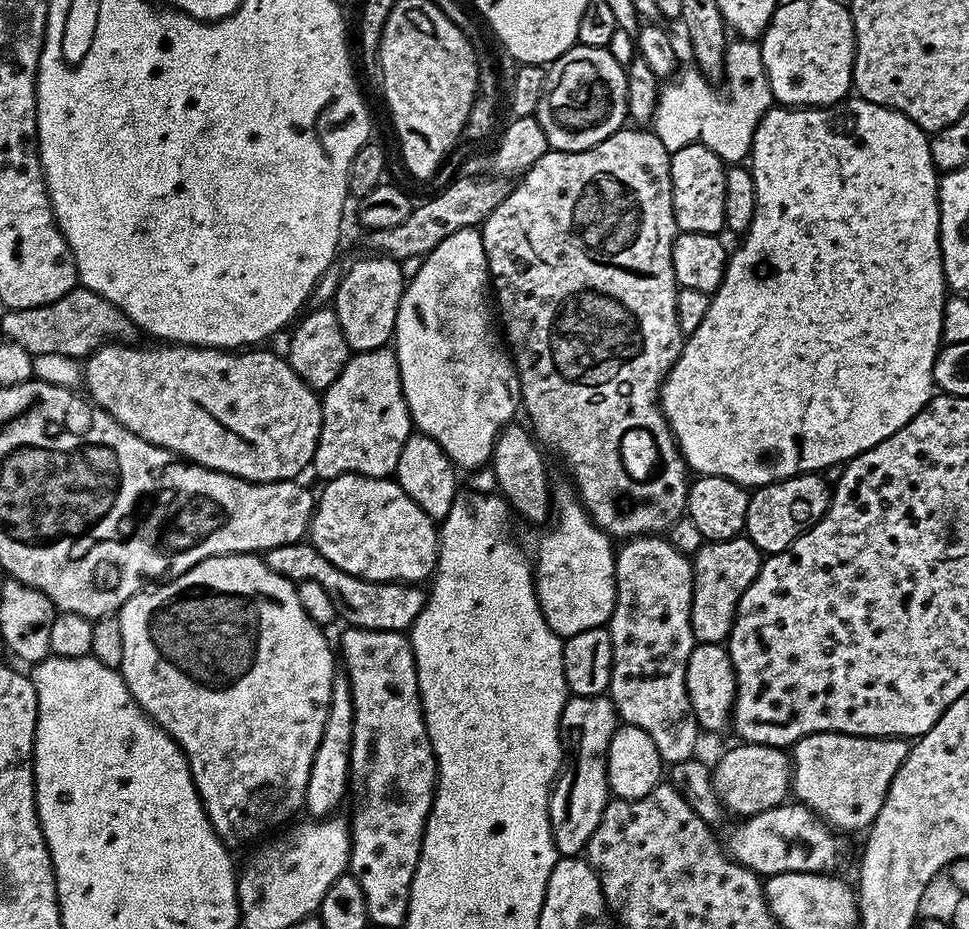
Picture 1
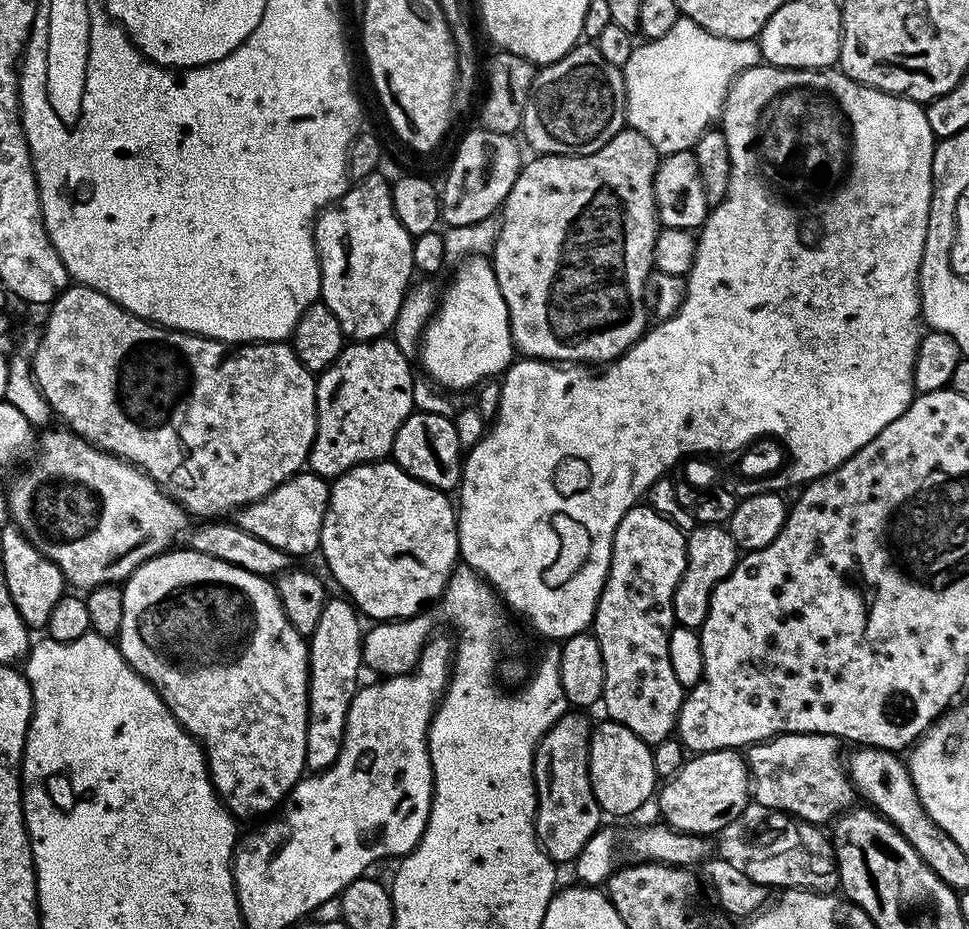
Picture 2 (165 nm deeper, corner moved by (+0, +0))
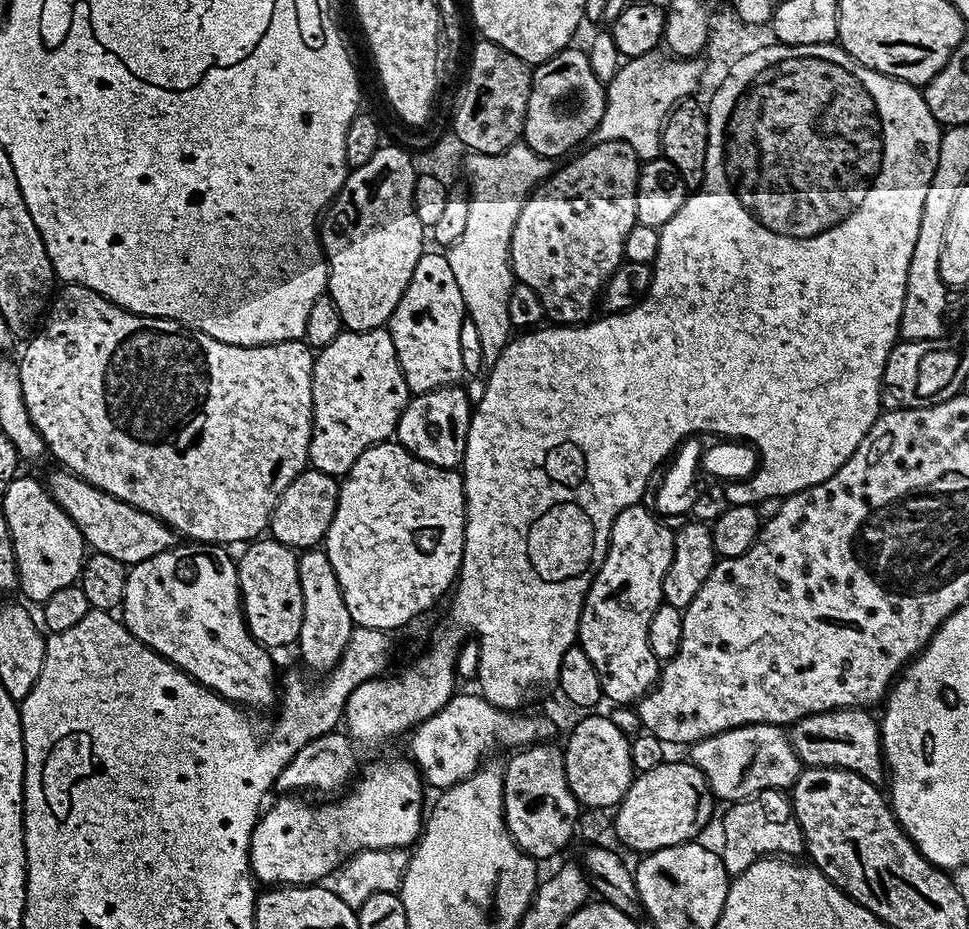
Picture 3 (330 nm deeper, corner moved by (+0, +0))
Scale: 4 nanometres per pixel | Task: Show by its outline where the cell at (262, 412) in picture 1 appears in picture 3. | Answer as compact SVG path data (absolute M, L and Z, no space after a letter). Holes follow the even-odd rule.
M64 284L55 293L50 312L53 312L53 316L48 321L45 319L39 331L24 344L29 343L25 346L24 353L18 356L18 363L22 378L20 399L23 411L27 412L36 432L44 439L45 449L60 463L57 465L98 486L98 490L138 510L154 514L189 541L233 546L232 544L243 545L257 539L263 533L260 531L269 527L272 510L286 486L290 486L290 482L294 482L297 474L305 471L309 463L308 447L312 441L313 349L309 348L304 340L283 340L277 344L258 346L218 342L218 338L210 338L210 334L180 324L176 320L163 320L157 316L139 316L127 312L102 294L81 284Z

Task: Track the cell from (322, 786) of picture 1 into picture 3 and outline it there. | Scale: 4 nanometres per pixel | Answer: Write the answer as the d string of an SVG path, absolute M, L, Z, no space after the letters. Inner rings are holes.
M304 550L299 553L300 565L298 574L302 582L302 630L298 641L300 656L308 668L313 668L319 674L327 674L336 667L342 658L346 646L352 637L354 627L350 618L350 610L346 610L346 598L342 598L342 590L338 586L338 574L334 574L334 566L330 566L330 558L322 550Z

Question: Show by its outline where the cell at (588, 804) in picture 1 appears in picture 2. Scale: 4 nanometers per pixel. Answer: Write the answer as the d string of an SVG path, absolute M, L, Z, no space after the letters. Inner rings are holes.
M569 711L540 739L536 747L536 836L544 852L557 865L571 865L582 854L582 846L602 827L602 813L590 786L587 715Z

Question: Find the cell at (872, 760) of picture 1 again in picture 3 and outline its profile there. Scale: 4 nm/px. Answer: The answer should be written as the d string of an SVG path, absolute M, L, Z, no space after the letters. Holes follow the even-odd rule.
M747 724L691 745L690 763L698 766L717 801L747 800L768 789L788 790L802 771L789 733L778 724Z

